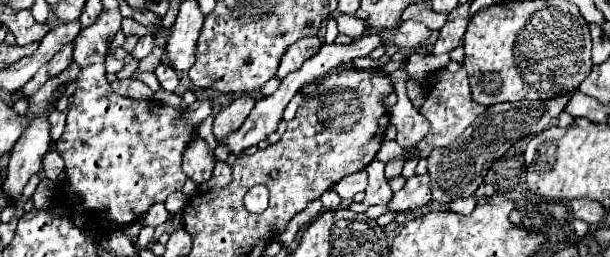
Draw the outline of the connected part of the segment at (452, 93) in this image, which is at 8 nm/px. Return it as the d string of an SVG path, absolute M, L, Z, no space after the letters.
M462 67L458 73L450 73L448 69L440 69L440 71L438 71L438 81L428 89L428 93L426 93L426 97L424 97L424 103L422 103L422 107L420 107L420 113L430 121L430 131L428 131L428 135L426 135L422 141L418 141L414 147L404 149L404 151L402 151L402 157L392 159L392 161L386 163L386 179L398 177L400 171L402 171L402 167L404 167L404 163L406 163L416 151L418 151L418 157L424 159L424 157L428 157L428 153L430 153L432 149L436 149L436 147L448 147L448 145L450 145L454 139L458 139L458 137L464 133L464 129L466 129L480 113L484 113L484 111L486 111L486 107L474 103L474 99L470 97L468 75L466 75L466 69L464 69L464 67Z

